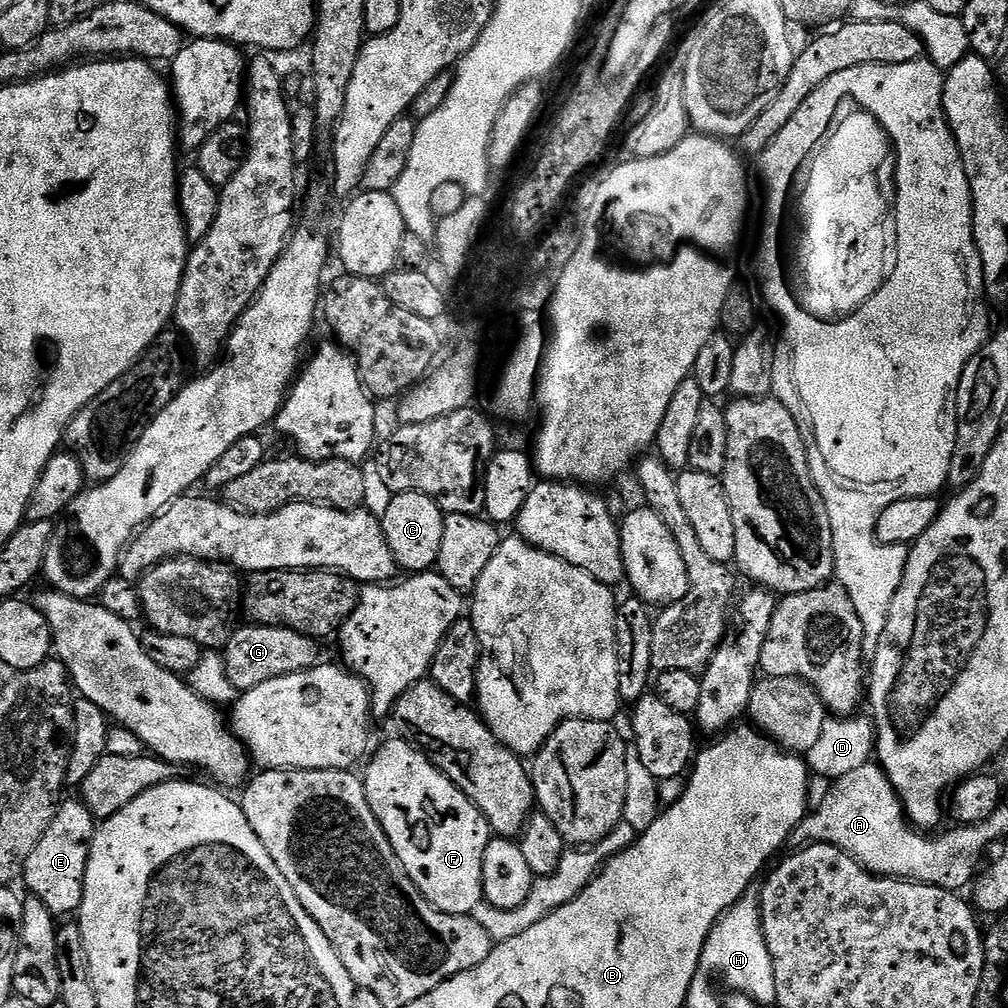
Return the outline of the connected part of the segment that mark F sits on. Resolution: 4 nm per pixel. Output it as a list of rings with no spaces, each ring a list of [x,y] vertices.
[[[407,739],[388,740],[376,753],[371,753],[367,761],[368,773],[363,773],[366,798],[374,818],[382,826],[390,846],[394,846],[406,874],[414,886],[439,912],[451,916],[466,916],[484,900],[482,882],[482,858],[490,839],[488,824],[482,820],[477,808],[472,806],[470,798],[456,788],[455,782],[443,776],[433,766],[432,761],[413,746]]]

